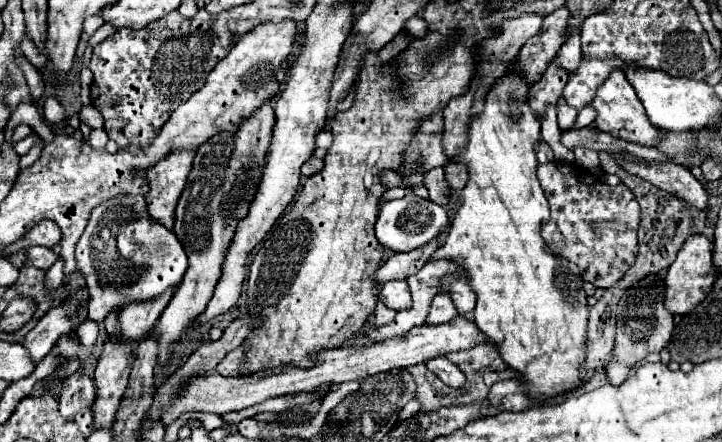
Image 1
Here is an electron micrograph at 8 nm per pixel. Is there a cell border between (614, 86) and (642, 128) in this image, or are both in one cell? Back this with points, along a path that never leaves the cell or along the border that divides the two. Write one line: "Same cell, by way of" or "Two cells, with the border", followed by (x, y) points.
Same cell, by way of (624, 109)

